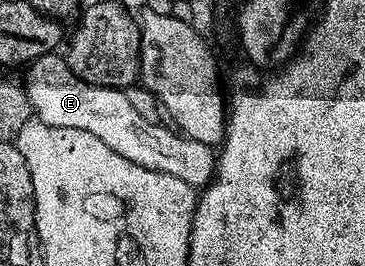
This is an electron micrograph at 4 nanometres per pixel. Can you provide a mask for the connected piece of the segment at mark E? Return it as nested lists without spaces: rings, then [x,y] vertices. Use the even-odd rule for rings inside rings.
[[[50,53],[28,64],[29,71],[23,78],[25,95],[36,118],[49,127],[82,129],[92,133],[99,141],[114,149],[132,164],[178,177],[181,181],[201,189],[212,182],[216,171],[216,152],[205,142],[187,138],[172,128],[159,125],[156,120],[145,118],[124,97],[123,90],[101,87],[74,75],[65,57]]]

